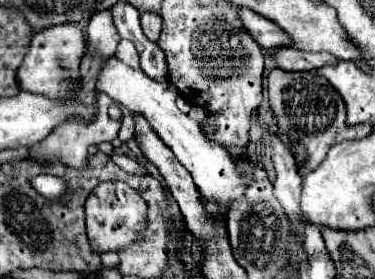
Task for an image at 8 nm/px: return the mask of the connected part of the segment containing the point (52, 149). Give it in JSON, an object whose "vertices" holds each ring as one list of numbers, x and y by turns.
{"vertices":[[95,91,95,115,91,121,79,121,79,119,69,119,61,125,57,125,49,137,45,137,41,143,35,143,31,149,29,149,29,157,31,159,37,159,39,163,43,165,51,165,51,163,63,163,65,167,71,167,71,169,85,169,89,167,89,147,91,145,99,145,103,141,113,141,117,139,117,133,121,129,121,119,111,119,109,117,109,107,119,107,119,103,115,103,113,99,109,99,105,93,101,91]]}

